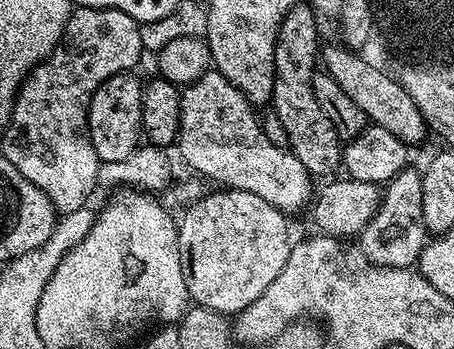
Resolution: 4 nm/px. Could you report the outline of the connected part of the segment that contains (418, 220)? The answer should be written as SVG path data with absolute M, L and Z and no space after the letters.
M419 170L399 171L383 188L380 207L374 217L358 236L358 246L362 254L379 267L415 268L420 262L420 254L426 242L426 228L422 217L422 181Z

